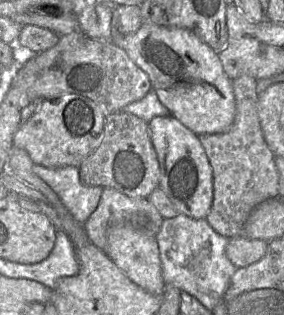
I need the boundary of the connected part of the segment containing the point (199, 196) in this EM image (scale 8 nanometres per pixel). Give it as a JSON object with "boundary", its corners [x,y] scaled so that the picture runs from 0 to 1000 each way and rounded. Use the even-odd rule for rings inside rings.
{"boundary":[[[602,365],[535,375],[521,410],[560,514],[560,594],[630,679],[722,695],[750,638],[750,546],[697,429]]]}

